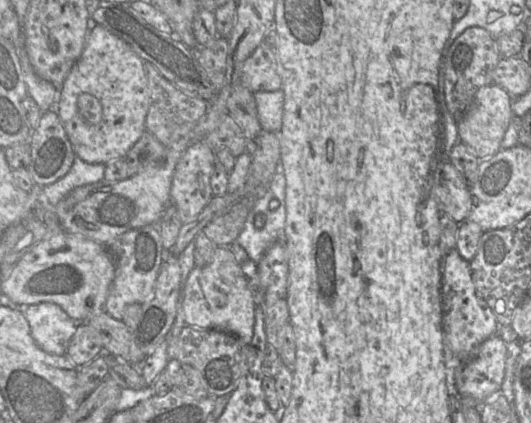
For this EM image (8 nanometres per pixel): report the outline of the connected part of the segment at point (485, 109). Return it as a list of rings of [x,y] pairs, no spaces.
[[[496,84],[483,86],[476,92],[463,117],[458,120],[459,140],[466,144],[480,160],[490,158],[501,150],[501,142],[514,117],[512,101],[509,94],[500,86]]]

